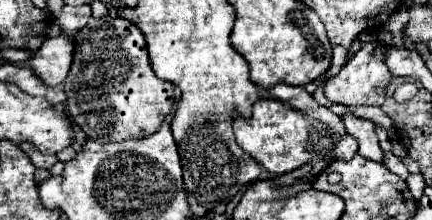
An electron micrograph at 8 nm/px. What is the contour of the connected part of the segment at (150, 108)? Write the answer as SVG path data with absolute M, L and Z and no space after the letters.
M92 17L74 39L74 63L64 81L68 95L66 109L86 137L102 143L118 143L156 133L166 115L174 109L176 99L174 85L154 75L142 31L120 17Z

